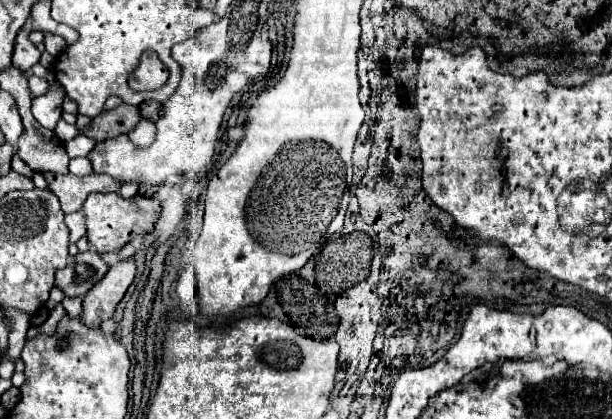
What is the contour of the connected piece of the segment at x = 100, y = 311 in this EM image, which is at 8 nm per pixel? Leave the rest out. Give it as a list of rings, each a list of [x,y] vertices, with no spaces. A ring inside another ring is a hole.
[[[134,259],[118,261],[114,267],[110,267],[110,271],[104,275],[104,279],[98,281],[84,295],[80,321],[86,327],[98,329],[102,321],[110,319],[114,315],[116,305],[122,301],[126,289],[130,287],[134,275],[136,275]]]

